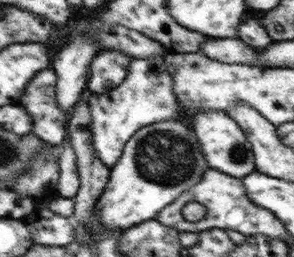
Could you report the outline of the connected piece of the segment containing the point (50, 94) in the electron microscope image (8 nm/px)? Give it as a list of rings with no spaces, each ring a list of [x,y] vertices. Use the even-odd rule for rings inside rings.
[[[53,68],[41,70],[33,76],[20,106],[33,119],[31,132],[45,143],[61,145],[64,142],[67,134],[65,126],[71,114],[59,103],[59,77]]]

